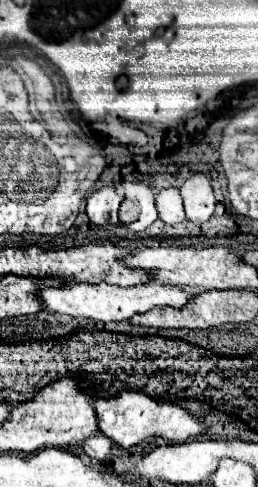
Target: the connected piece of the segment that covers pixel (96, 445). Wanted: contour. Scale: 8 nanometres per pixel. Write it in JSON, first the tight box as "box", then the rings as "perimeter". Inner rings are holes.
{"box":[80,435,112,461],"perimeter":[[[92,435],[88,439],[84,439],[80,443],[82,451],[90,457],[90,459],[96,459],[96,461],[102,461],[108,457],[110,449],[112,449],[112,441],[110,439],[104,439],[104,435]]]}

